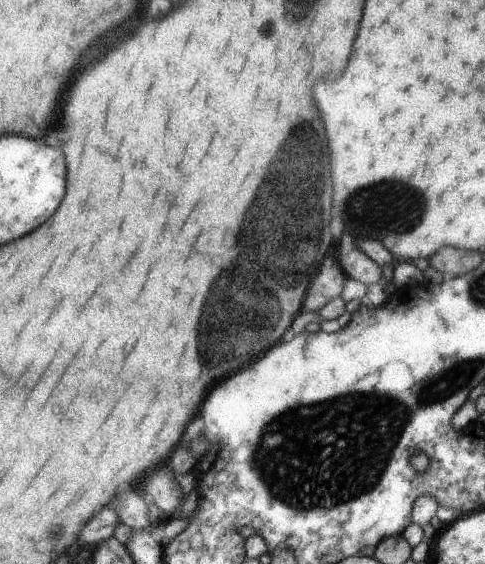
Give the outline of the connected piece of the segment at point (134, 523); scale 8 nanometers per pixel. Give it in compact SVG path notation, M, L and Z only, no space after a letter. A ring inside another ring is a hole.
M125 485L110 506L119 513L121 523L124 525L128 525L132 530L150 531L156 523L150 521L147 504L144 496L137 490L129 489L129 485Z

